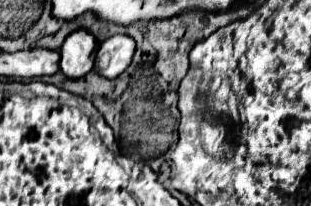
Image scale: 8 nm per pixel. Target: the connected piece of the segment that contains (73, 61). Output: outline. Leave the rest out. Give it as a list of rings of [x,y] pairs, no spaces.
[[[79,28],[65,38],[59,54],[61,54],[61,62],[59,62],[61,72],[67,78],[81,78],[93,70],[97,40],[89,30]]]

